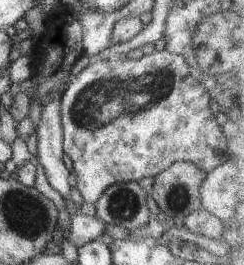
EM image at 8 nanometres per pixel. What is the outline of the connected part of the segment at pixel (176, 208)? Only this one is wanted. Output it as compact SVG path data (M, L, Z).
M177 161L155 177L153 191L149 191L148 195L156 202L161 216L169 224L175 219L183 220L187 215L202 210L200 190L206 175L205 171L202 171L193 163Z

